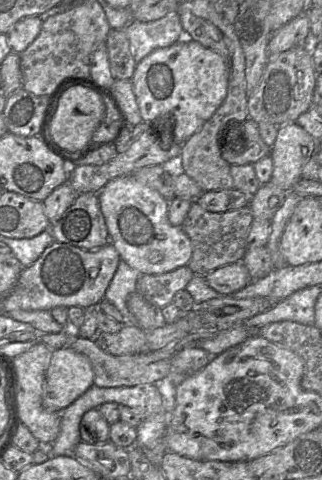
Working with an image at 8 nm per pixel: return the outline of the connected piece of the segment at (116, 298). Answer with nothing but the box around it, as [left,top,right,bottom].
[104,260,141,325]

